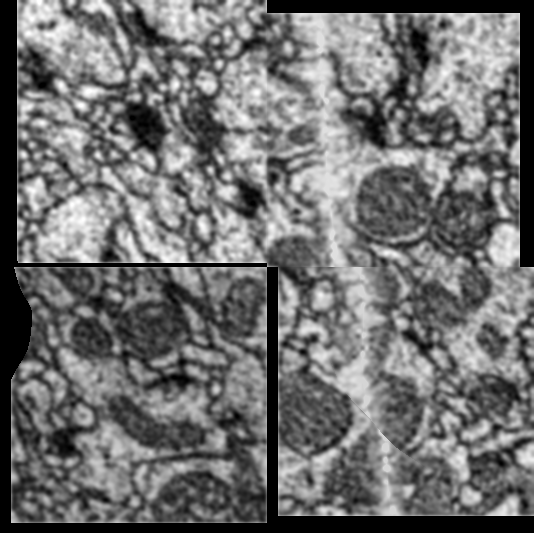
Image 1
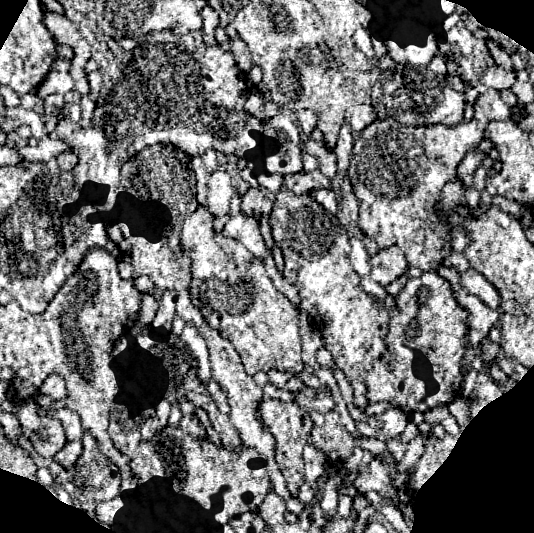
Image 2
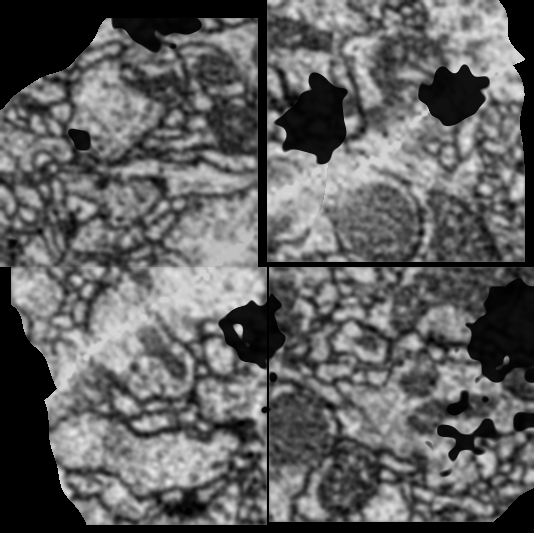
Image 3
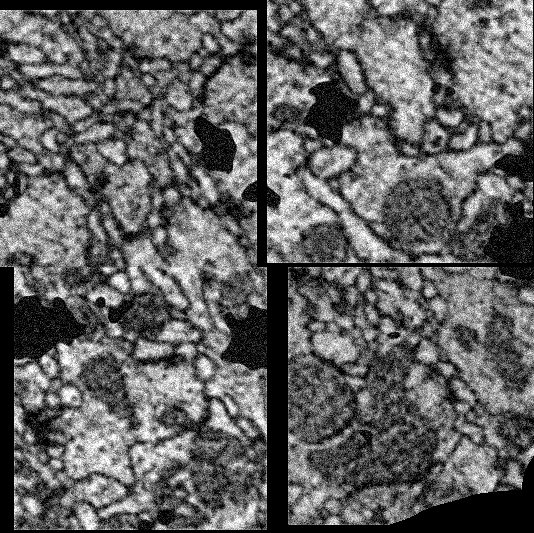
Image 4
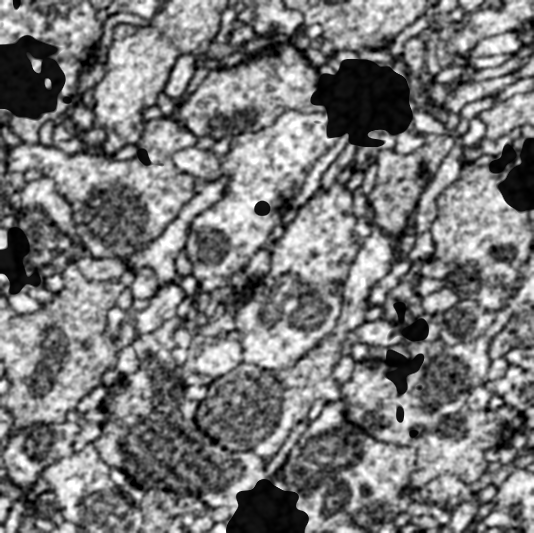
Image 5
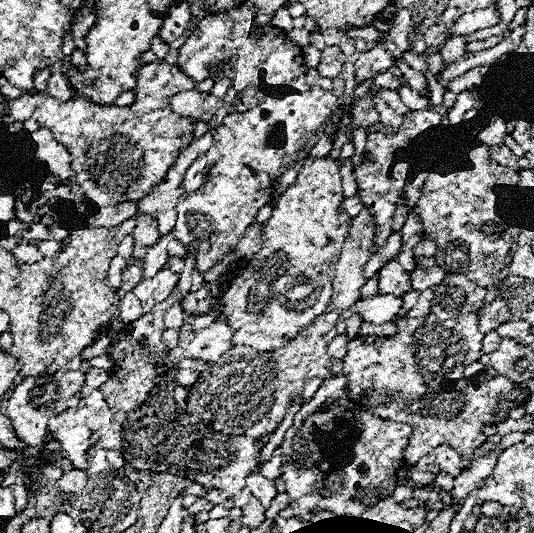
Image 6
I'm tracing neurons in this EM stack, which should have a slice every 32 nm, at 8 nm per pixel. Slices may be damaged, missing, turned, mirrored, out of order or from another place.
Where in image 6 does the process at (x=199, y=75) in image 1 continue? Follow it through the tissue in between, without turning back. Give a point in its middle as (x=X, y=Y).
(x=331, y=59)

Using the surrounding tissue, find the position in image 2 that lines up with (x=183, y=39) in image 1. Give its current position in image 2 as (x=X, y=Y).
(x=421, y=461)

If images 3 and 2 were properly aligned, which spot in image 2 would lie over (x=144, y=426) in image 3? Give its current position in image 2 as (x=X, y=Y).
(x=489, y=294)

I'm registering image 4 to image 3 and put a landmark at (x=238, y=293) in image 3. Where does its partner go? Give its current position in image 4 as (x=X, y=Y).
(x=286, y=211)

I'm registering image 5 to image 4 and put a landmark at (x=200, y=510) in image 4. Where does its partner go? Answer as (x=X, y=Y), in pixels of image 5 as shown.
(x=346, y=513)

